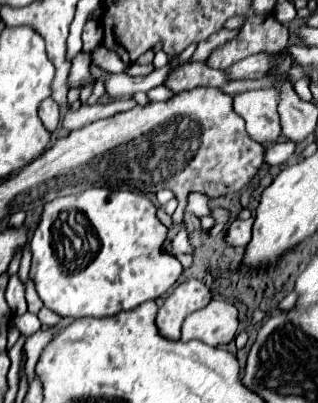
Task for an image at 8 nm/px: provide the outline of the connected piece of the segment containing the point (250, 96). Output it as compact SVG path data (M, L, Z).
M252 89L232 95L232 109L246 121L248 135L256 143L272 143L280 137L276 91Z

